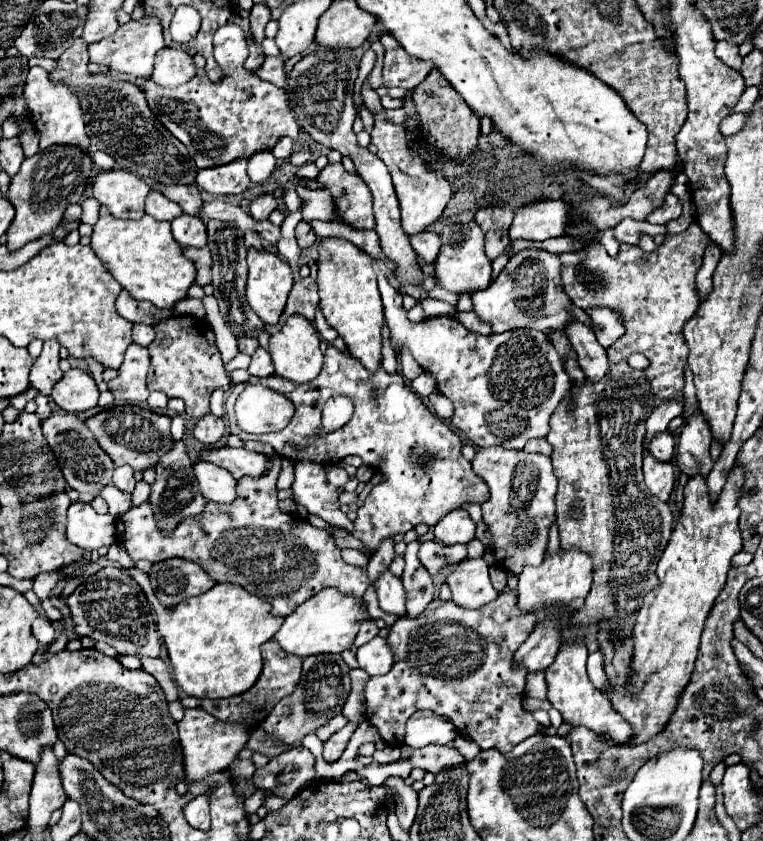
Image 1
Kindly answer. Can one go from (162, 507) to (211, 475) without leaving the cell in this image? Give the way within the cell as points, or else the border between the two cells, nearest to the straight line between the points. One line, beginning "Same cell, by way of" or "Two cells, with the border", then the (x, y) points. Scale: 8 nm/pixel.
Two cells, with the border (192, 465), (193, 472), (195, 478), (197, 479), (200, 491), (203, 493), (203, 496), (209, 501), (209, 504)

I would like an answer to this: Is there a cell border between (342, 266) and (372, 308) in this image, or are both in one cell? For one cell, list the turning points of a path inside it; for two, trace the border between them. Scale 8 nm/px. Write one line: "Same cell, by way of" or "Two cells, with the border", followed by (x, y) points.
Same cell, by way of (351, 291)

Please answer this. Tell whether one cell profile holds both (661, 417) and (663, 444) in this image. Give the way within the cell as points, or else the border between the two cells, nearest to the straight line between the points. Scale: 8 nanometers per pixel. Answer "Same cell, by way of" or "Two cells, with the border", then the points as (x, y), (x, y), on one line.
Two cells, with the border (645, 446), (648, 445), (648, 441), (651, 440), (651, 438), (655, 436), (655, 434), (659, 434), (659, 432), (668, 431)

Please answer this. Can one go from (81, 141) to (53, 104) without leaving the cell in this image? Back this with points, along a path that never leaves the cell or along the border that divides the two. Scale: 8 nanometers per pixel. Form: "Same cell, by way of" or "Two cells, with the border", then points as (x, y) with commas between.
Same cell, by way of (77, 129)

